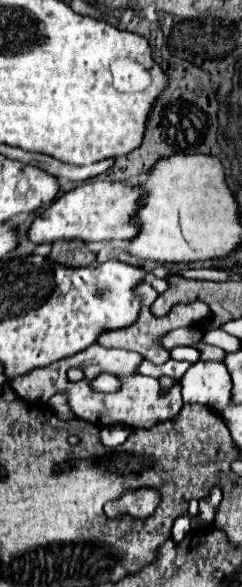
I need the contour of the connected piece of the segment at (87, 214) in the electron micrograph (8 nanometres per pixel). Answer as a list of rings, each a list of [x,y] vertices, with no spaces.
[[[96,180],[90,184],[80,184],[78,188],[62,194],[58,200],[54,200],[30,226],[28,230],[28,240],[34,244],[52,244],[60,238],[70,238],[70,240],[94,240],[94,242],[104,242],[104,240],[128,240],[134,236],[136,226],[128,224],[132,218],[132,212],[138,210],[138,198],[142,190],[120,184],[120,182],[110,182],[110,180]]]

